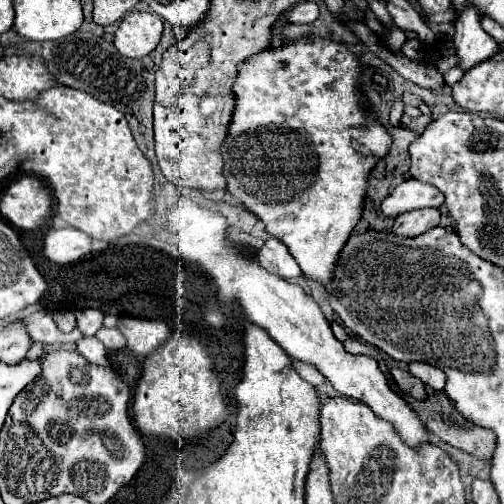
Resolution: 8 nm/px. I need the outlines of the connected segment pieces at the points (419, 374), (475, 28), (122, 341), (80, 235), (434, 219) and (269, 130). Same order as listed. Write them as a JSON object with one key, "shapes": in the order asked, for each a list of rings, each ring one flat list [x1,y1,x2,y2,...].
{"shapes":[[[412,362,408,366,408,370,416,378,420,378,424,384,428,384,432,390,444,390,444,386,446,386,446,376,442,374,442,370,434,368,426,362]],[[466,8,458,22,454,24,456,32,452,38,454,52,458,56,456,66,460,70,470,70,472,66,480,64,482,60,490,58,496,50,498,44,482,30,480,26,480,14,472,8]],[[102,326,102,330,96,332,96,338,102,342,108,351,120,350,126,346,126,338,118,328]],[[76,228,50,230,44,238,44,256,56,264,70,264,92,252,92,238]],[[420,208,420,210,400,214,400,218,394,220,392,232,396,236,408,236,408,238,410,236,420,236,428,228,438,226,438,222,440,222,438,208]],[[302,38,296,44,288,44,284,48,272,48,272,50,260,52,258,56,244,62,238,68,238,78,234,82,234,88,232,88,234,94,236,94,236,108,234,108,234,116,232,116,232,124,230,124,226,144,222,148,226,178,228,178,228,192,234,194,236,198,240,198,266,224,266,232,270,236,280,238,288,246,290,254,300,264,302,274,306,278,314,280,314,282,322,282,322,286,326,286,326,282,332,278,334,266,336,266,338,256,340,256,340,250,344,248,352,228,358,224,358,220,362,216,368,172,388,152,388,148,392,144,392,138,388,136,386,128,382,124,378,124,374,114,370,110,362,110,364,94,360,92,358,74,360,74,360,64,356,62,352,52,348,52,348,48,344,44,336,44,336,42,320,40,320,38,310,38,310,40]]]}

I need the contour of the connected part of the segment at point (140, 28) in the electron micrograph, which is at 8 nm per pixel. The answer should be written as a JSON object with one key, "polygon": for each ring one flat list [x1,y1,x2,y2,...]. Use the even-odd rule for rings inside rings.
{"polygon":[[128,12,114,32,114,46,128,58,150,54,162,36,162,20,152,12]]}

